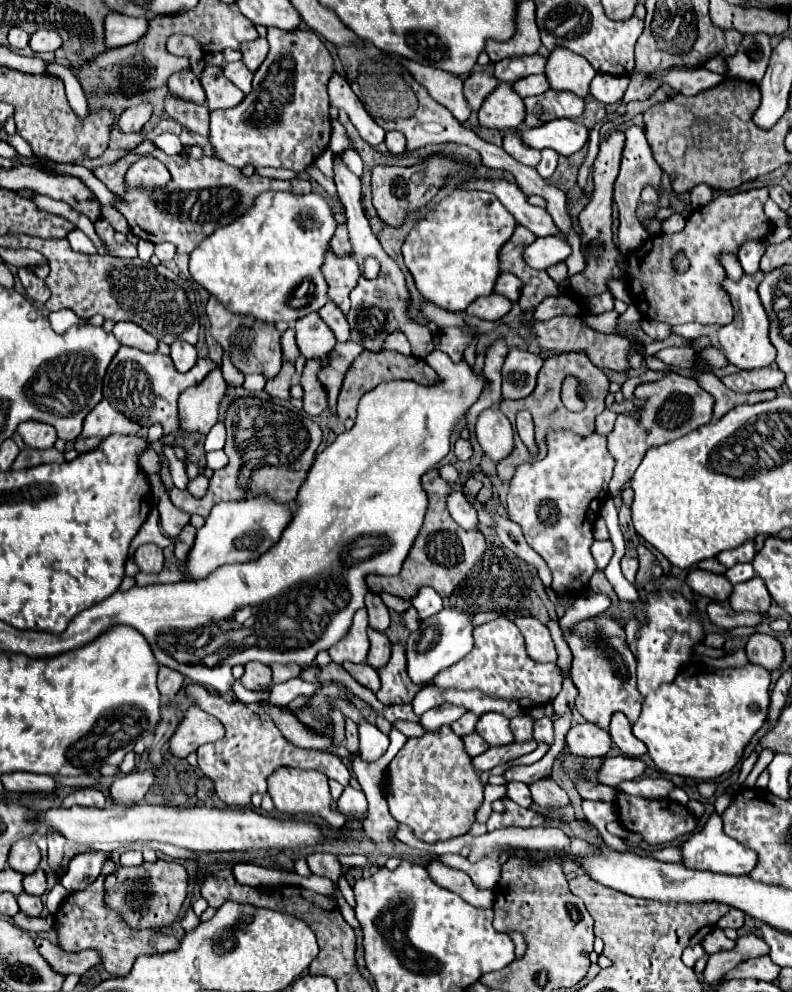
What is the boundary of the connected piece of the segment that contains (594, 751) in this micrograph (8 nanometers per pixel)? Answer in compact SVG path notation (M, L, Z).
M591 723L571 727L565 743L575 757L605 757L613 745L609 733Z

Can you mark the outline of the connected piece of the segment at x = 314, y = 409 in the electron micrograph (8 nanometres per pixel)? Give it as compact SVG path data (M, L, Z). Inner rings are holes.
M309 359L305 363L303 375L301 375L301 387L303 387L303 409L309 415L319 415L321 411L327 409L327 393L321 387L321 383L317 381L317 369L321 369L325 361L323 359Z

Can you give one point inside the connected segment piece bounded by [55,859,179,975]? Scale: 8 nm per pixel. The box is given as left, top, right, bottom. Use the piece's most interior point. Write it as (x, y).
(84, 921)

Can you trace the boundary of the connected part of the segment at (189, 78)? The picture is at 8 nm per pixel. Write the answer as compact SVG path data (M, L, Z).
M185 69L181 73L175 73L173 77L169 77L169 91L185 97L185 101L193 101L193 103L205 103L205 91L201 89L201 81L193 75L191 69Z

